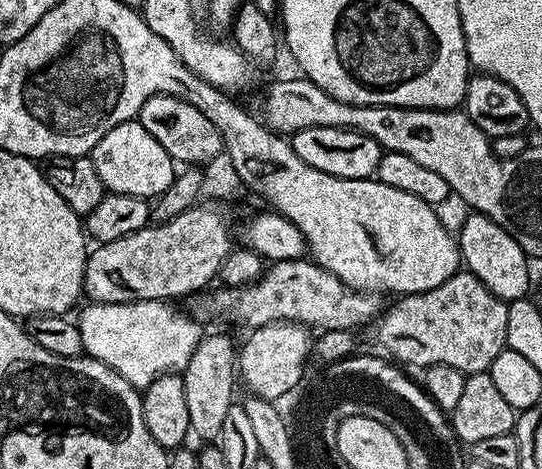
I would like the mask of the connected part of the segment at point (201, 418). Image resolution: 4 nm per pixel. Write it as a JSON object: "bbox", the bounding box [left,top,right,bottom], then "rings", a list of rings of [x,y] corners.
{"bbox":[181,334,237,440],"rings":[[[211,334],[200,338],[193,356],[189,360],[187,367],[181,371],[183,383],[185,384],[185,401],[189,407],[189,424],[191,434],[194,437],[207,438],[203,440],[218,439],[221,432],[221,424],[225,424],[225,415],[229,413],[229,408],[236,401],[235,382],[237,386],[237,346],[231,343],[223,334]]]}

